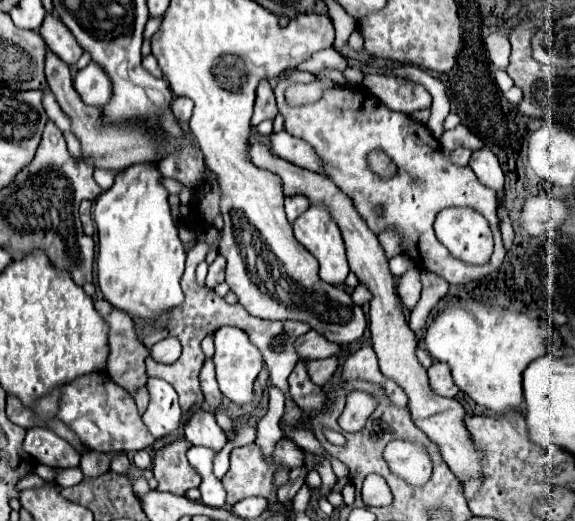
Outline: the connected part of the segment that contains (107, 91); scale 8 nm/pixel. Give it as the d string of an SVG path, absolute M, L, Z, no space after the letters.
M90 62L84 70L76 74L74 88L80 94L80 98L84 100L84 104L92 104L92 106L104 106L112 96L110 78L94 62Z

